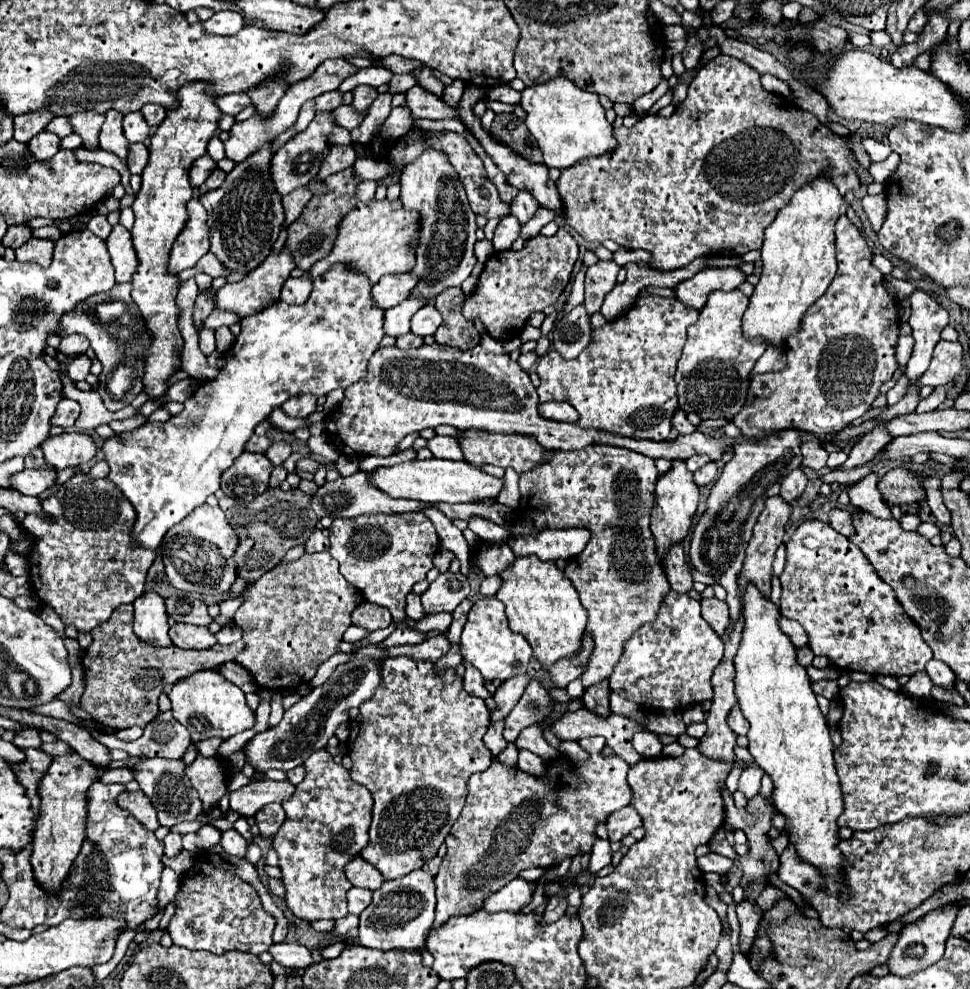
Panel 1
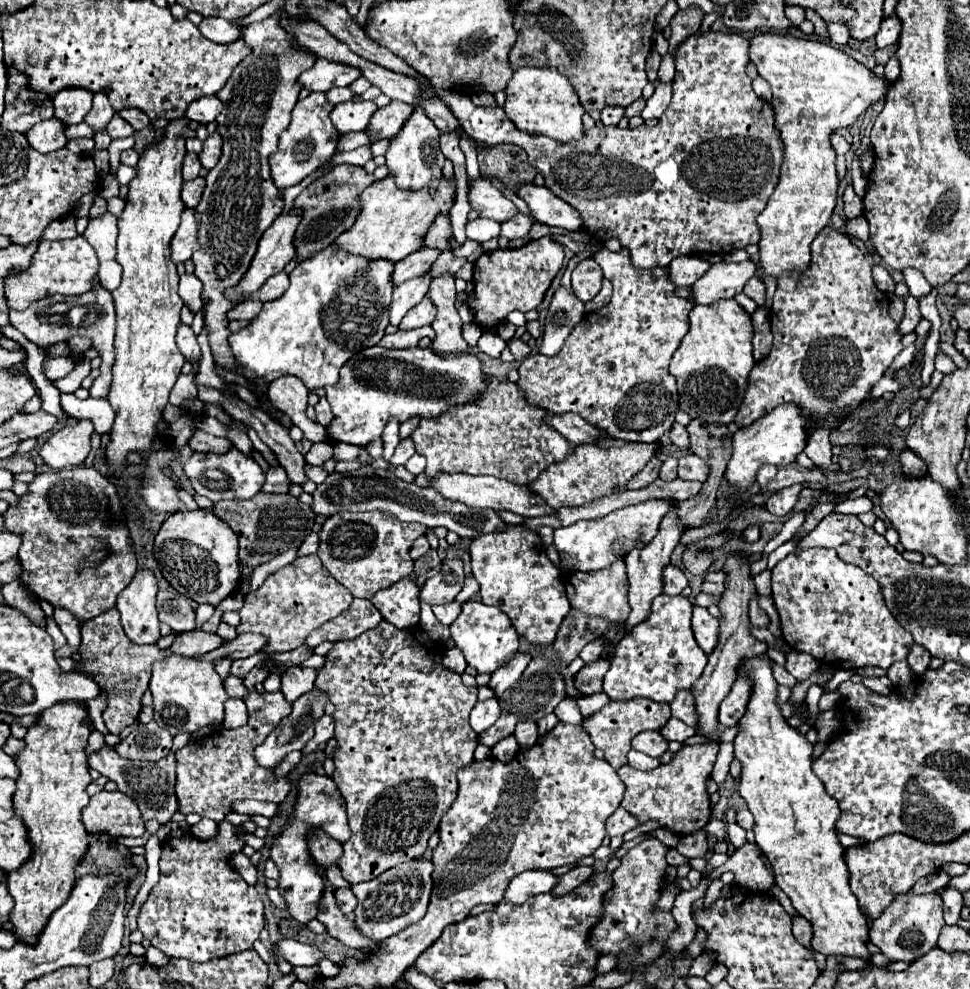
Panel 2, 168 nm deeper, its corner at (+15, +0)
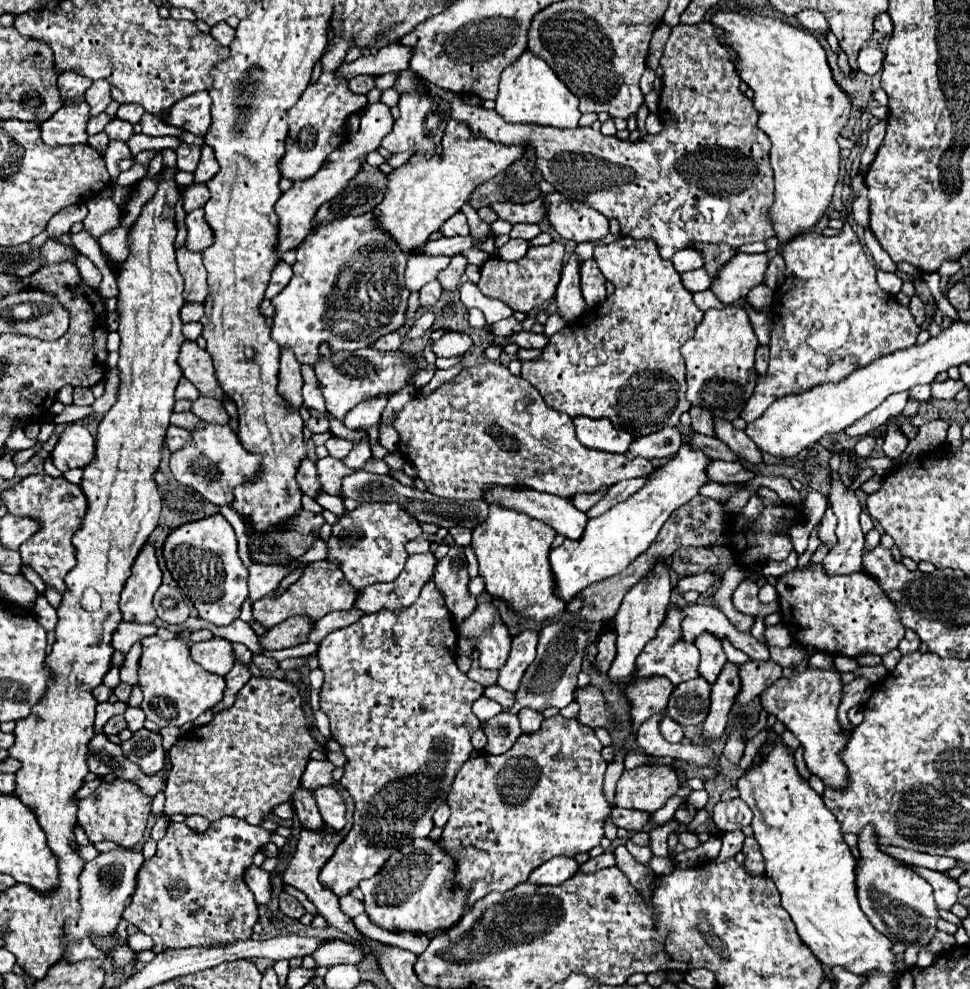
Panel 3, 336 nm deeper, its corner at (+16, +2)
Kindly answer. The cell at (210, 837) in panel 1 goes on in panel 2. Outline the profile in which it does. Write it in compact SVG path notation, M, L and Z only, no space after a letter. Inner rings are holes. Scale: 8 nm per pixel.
M203 818L199 824L191 826L191 834L193 834L197 840L211 840L211 838L215 838L215 836L219 834L217 822Z

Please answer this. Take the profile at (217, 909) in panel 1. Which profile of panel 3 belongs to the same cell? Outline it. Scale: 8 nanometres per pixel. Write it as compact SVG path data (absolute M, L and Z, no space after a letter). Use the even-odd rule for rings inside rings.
M230 816L212 822L202 834L190 830L186 824L170 822L166 836L158 842L156 854L140 868L132 902L124 908L122 918L148 934L154 944L162 944L166 948L190 948L210 946L216 942L226 944L236 940L248 940L254 922L258 922L258 906L242 876L244 870L252 866L252 856L268 842L268 830L260 826L250 826L248 822Z

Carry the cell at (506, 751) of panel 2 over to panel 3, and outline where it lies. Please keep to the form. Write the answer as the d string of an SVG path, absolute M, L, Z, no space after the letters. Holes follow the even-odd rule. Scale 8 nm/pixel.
M500 712L496 718L490 718L490 722L484 722L482 730L488 738L488 742L484 746L486 754L508 752L514 746L514 742L518 740L518 736L522 734L518 716L508 714L508 712Z

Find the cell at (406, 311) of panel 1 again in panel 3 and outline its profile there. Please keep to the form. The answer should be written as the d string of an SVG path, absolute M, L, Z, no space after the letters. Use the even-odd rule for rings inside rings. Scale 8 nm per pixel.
M422 248L408 252L408 266L406 266L406 288L410 292L418 292L424 284L436 280L436 276L448 266L448 256L428 256Z

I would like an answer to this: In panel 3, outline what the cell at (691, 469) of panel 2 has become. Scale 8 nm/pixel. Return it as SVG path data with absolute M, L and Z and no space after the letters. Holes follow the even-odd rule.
M714 460L710 466L708 466L708 476L712 478L712 482L736 482L736 484L742 484L742 482L748 482L752 480L756 474L752 470L746 470L740 462L720 462L720 460Z

